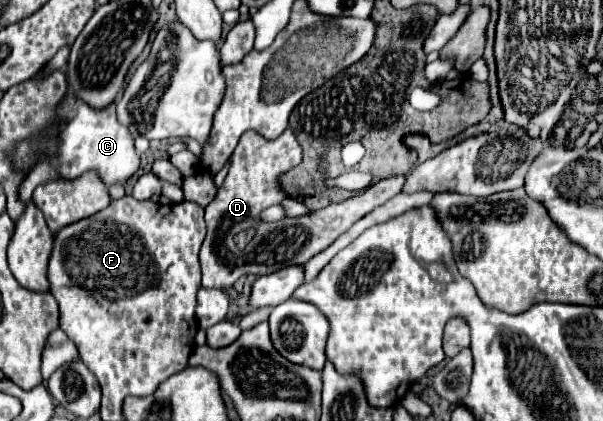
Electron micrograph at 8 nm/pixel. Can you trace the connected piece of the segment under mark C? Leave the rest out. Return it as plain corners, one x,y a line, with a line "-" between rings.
80,103
76,117
62,129
60,135
62,135
62,139
58,139
58,151
48,155
46,159
42,159
42,163
36,163
36,167
30,171
30,175
22,183
20,195
24,201
28,201
32,197
32,191
38,185
50,183
56,179
74,181
82,173
96,171
98,177
104,181
104,185
112,187
118,183
124,185
140,169
140,157
134,151
134,139
128,133
128,129
118,123
114,105
110,105
102,111
96,111
96,109
88,107
86,103

